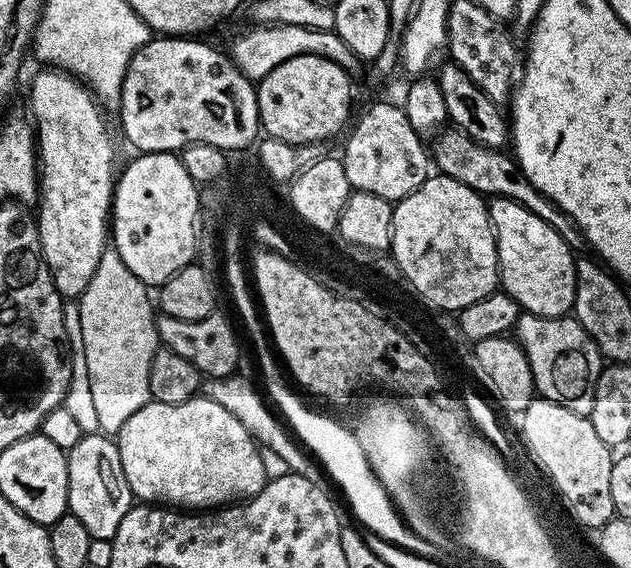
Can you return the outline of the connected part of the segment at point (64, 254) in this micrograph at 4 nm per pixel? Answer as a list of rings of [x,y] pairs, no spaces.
[[[54,67],[44,70],[44,73],[37,74],[31,81],[30,120],[37,138],[37,165],[41,170],[37,201],[39,242],[60,297],[78,299],[89,287],[89,279],[93,279],[93,271],[97,271],[97,263],[101,263],[101,255],[109,245],[109,218],[113,213],[113,194],[117,180],[115,145],[103,122],[104,110],[91,90],[78,77],[69,73]]]

